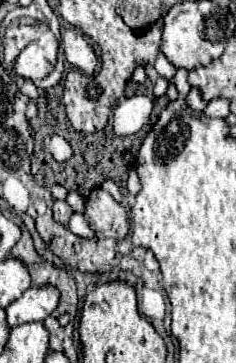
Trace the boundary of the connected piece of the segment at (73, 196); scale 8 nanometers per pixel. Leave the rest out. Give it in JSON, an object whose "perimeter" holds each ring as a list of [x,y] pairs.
{"perimeter":[[[102,188],[92,190],[88,200],[84,200],[76,192],[68,192],[66,202],[74,212],[84,214],[84,218],[86,218],[88,226],[94,230],[96,238],[122,240],[128,234],[126,210],[106,190],[102,190]]]}

